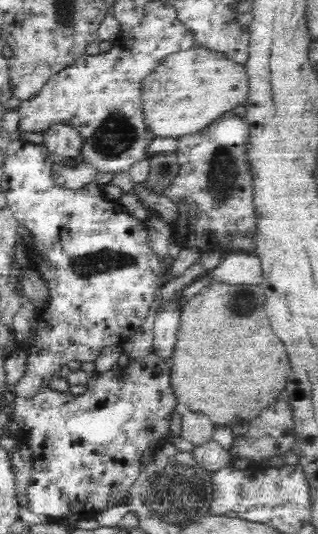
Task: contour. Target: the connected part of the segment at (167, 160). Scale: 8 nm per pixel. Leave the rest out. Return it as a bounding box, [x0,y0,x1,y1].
[142,149,181,195]

